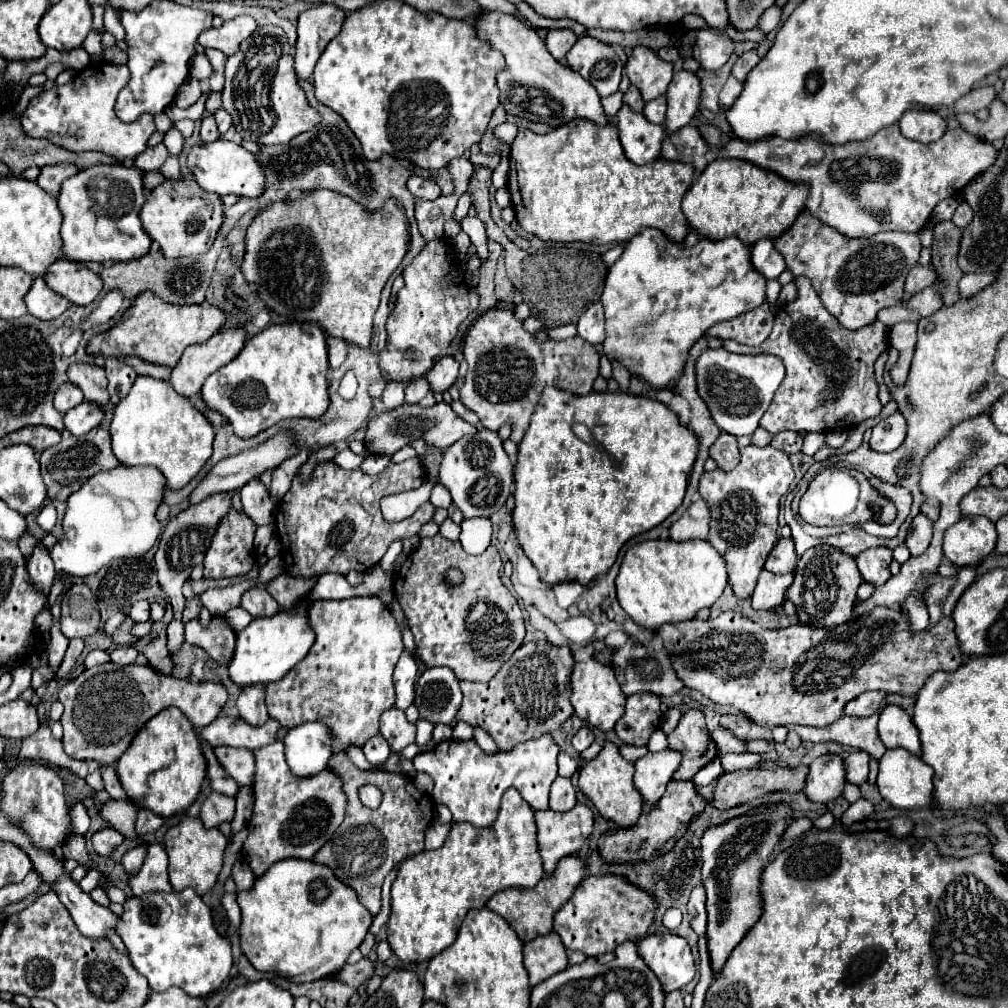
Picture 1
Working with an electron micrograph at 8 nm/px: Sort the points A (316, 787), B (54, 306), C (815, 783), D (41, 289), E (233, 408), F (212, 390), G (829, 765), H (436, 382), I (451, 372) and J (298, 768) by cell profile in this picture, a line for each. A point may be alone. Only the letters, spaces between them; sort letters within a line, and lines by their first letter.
A
B D
C G
E F
H I
J

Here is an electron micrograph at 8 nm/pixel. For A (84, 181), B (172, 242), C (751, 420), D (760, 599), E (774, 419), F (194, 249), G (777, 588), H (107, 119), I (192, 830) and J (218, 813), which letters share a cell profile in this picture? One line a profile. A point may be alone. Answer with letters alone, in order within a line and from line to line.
A
B F
C
D G
E
H
I
J

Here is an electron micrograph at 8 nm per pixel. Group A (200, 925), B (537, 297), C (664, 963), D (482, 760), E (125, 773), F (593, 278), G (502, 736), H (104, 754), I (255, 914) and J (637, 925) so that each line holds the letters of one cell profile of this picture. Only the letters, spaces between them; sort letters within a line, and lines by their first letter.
A
B F
C
D
E
G
H
I
J

